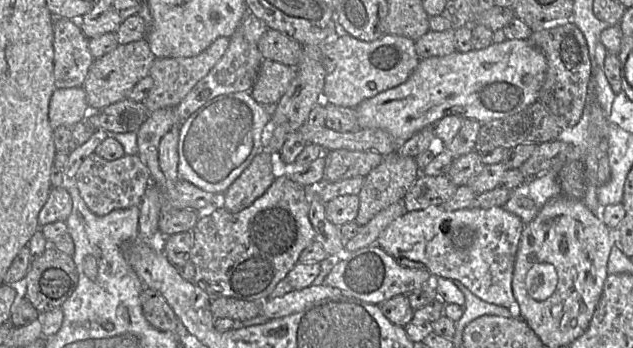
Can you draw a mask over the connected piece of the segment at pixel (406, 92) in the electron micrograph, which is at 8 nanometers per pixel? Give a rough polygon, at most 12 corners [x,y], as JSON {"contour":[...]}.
{"contour":[[528,39],[421,58],[354,108],[400,145],[445,116],[481,124],[538,101]]}

